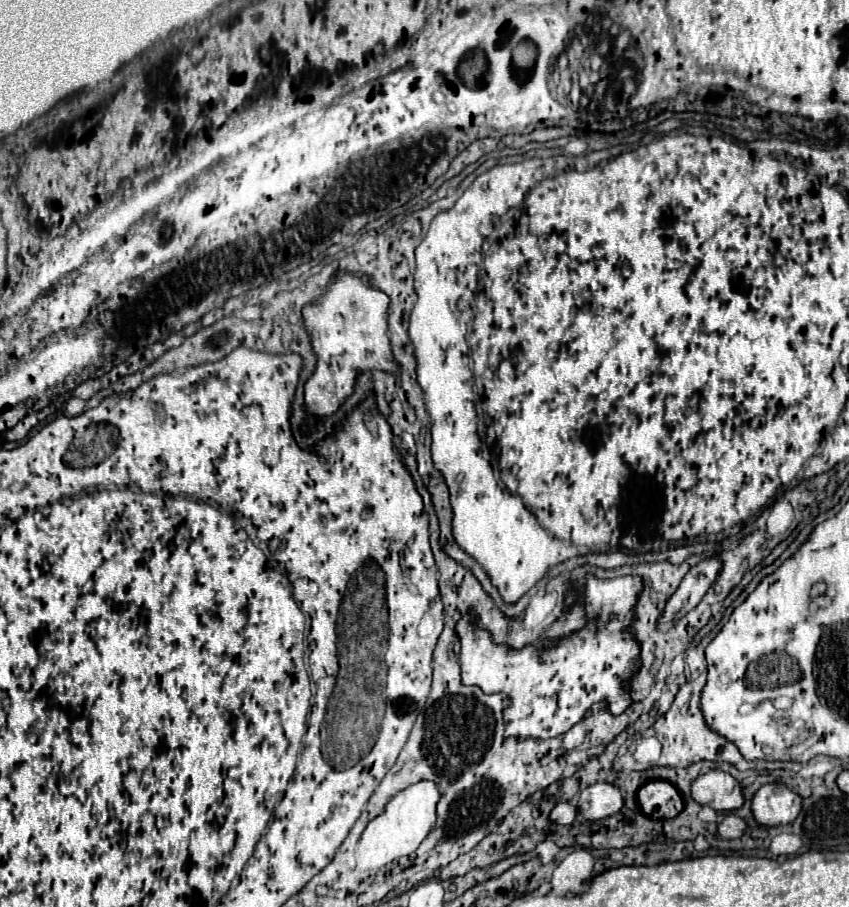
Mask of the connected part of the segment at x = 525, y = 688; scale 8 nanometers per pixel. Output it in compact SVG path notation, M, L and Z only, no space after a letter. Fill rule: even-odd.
M587 574L583 588L573 588L565 594L567 608L575 602L583 604L587 624L549 648L529 644L515 650L507 644L497 644L489 630L479 626L475 614L463 616L455 626L455 634L461 642L461 684L479 686L485 694L503 692L509 696L511 702L503 714L505 736L515 736L519 740L543 740L565 734L589 714L593 704L605 700L613 716L623 714L633 702L629 696L631 678L641 668L641 646L629 632L635 620L633 608L641 590L643 580L639 576L601 580Z

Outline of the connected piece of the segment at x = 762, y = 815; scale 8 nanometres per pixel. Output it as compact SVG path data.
M765 784L755 792L751 812L761 826L789 824L801 812L801 796L785 784Z

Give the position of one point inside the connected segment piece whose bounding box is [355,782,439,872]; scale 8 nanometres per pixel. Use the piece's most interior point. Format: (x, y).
(407, 819)

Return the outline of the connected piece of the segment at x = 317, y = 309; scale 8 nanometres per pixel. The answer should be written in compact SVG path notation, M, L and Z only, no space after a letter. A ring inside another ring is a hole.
M337 272L333 284L329 286L325 298L319 304L309 304L303 310L305 330L311 334L311 344L317 354L317 368L313 376L305 384L305 404L311 416L329 416L333 414L341 402L353 392L357 370L393 370L393 362L389 362L389 336L387 336L387 314L389 296L369 286L367 278L351 276L345 272Z

